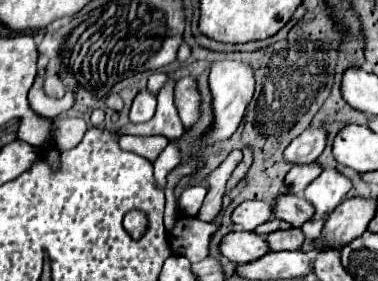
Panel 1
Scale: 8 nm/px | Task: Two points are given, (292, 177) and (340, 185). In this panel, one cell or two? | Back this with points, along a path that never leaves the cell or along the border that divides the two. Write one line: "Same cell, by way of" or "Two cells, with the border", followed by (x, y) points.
Two cells, with the border (301, 194), (323, 172), (323, 170)

